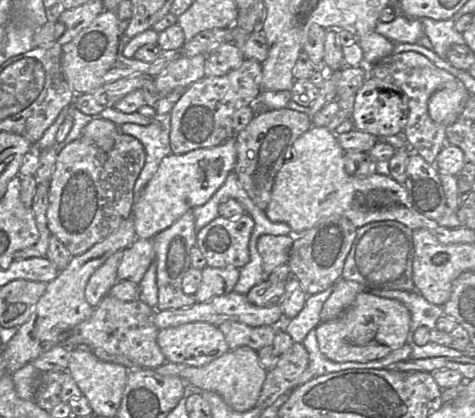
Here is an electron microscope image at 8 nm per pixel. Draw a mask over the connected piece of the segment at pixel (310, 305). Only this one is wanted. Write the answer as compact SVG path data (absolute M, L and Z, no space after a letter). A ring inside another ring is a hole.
M333 286L322 292L308 295L305 305L300 313L292 319L283 320L281 322L281 327L283 327L291 336L293 342L303 343L307 334L319 325L321 322L321 309L332 291Z

